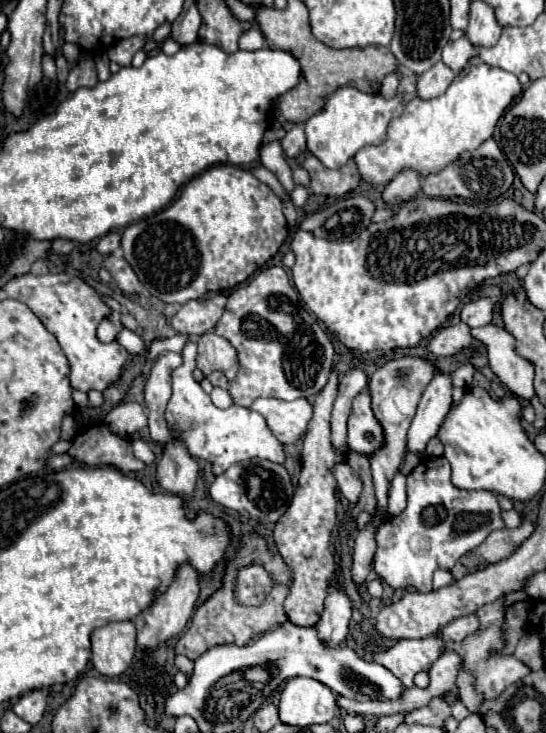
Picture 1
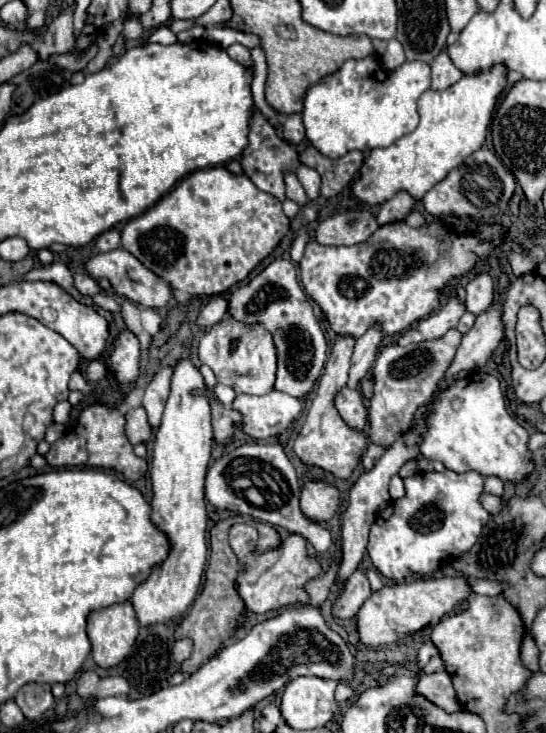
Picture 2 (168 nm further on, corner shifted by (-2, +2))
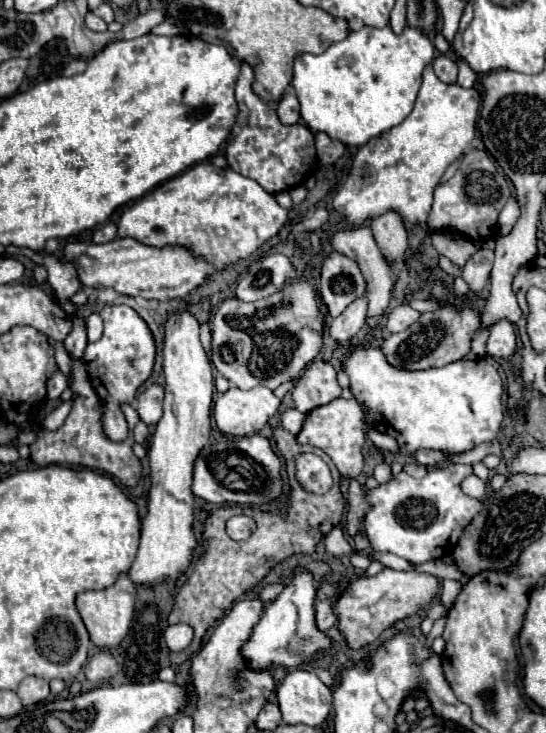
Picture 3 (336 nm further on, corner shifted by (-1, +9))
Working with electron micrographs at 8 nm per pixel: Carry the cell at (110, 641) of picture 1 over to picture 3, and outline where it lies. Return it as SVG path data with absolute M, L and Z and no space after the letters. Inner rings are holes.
M120 575L112 587L106 587L102 591L84 591L76 597L76 607L90 633L90 641L98 649L108 651L122 643L122 639L126 637L126 633L130 631L130 625L132 625L134 601L136 601L136 587L128 575Z

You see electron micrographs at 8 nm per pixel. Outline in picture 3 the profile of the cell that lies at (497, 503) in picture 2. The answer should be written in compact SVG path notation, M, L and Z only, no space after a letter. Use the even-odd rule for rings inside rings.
M470 475L470 477L466 477L466 479L462 481L462 491L464 491L466 495L470 495L470 497L482 501L482 499L486 497L488 485L486 485L482 479L478 479L476 475Z

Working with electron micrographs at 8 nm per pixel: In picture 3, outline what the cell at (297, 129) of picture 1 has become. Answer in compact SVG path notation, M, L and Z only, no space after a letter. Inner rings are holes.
M286 91L286 95L278 103L278 117L284 125L300 123L300 105L298 105L298 99L292 91Z

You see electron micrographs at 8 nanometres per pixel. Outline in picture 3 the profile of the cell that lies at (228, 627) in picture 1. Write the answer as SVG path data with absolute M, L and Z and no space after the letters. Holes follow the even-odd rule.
M280 425L274 429L274 439L278 445L278 451L282 453L284 461L286 461L286 471L288 471L288 481L290 485L300 485L296 481L296 455L300 453L314 453L318 457L322 457L334 477L334 485L328 493L324 495L316 495L316 493L308 493L304 487L300 487L300 495L294 491L290 495L288 503L288 512L286 518L272 515L272 513L264 513L260 509L252 509L252 507L220 507L218 511L214 511L204 525L204 555L202 559L198 559L194 573L190 575L190 579L182 585L180 593L176 595L176 603L174 609L168 617L168 623L188 623L194 629L194 641L190 647L186 647L180 653L170 653L170 661L174 665L180 665L184 661L190 661L194 653L200 651L200 641L206 635L206 631L218 621L222 619L232 603L250 587L254 587L262 577L266 577L266 573L270 571L270 567L274 567L276 563L284 561L286 557L294 555L294 553L312 553L316 549L316 545L321 541L322 537L326 537L336 525L340 525L342 521L342 513L344 513L344 501L342 501L342 493L340 493L340 473L336 469L336 465L332 463L332 459L316 447L302 447L296 443L296 437L288 431L284 431ZM234 515L250 515L256 521L256 533L250 535L248 541L234 541L226 535L224 531L224 523L234 517Z

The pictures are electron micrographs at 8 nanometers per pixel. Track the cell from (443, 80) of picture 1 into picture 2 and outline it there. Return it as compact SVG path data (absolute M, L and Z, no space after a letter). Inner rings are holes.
M441 52L441 54L431 62L431 88L435 88L435 90L449 88L449 86L455 84L461 76L463 76L463 72L461 72L459 68L455 68L455 64L453 64L451 58L447 56L447 52Z

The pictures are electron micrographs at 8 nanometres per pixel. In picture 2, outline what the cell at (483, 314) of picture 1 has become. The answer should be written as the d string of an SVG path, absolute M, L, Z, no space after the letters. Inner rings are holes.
M481 272L473 280L469 280L465 298L465 306L469 312L473 312L475 316L485 312L493 302L493 298L495 298L495 284L487 272Z

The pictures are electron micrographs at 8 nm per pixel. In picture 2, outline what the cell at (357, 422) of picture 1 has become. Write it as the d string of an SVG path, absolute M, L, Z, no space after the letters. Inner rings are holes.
M341 388L335 396L335 408L339 410L341 418L351 426L351 428L365 428L367 422L367 410L363 404L363 396L359 390L351 390L351 388Z

